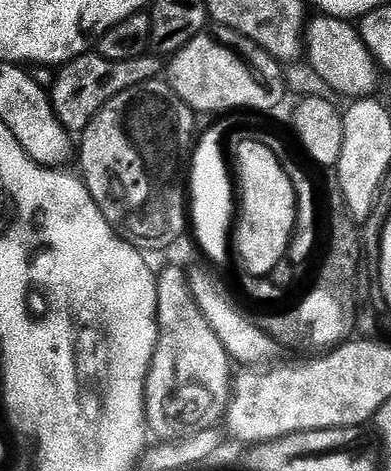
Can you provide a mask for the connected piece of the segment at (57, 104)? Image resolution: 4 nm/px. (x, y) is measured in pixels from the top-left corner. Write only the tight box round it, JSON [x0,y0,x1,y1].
[51,52,157,132]

